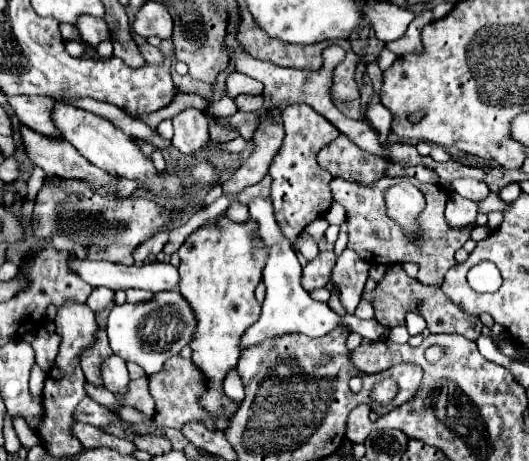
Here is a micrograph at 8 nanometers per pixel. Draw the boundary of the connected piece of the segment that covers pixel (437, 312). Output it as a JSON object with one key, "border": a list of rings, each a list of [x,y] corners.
{"border":[[[400,265],[390,267],[386,277],[376,285],[376,289],[374,291],[364,291],[362,299],[372,303],[374,319],[386,329],[404,325],[406,323],[406,313],[408,311],[418,311],[426,319],[426,325],[428,325],[430,333],[456,333],[456,335],[464,335],[466,339],[472,339],[472,341],[476,341],[480,337],[482,323],[480,323],[478,317],[468,315],[466,311],[457,307],[440,291],[440,287],[422,285],[418,279],[408,277]]]}

